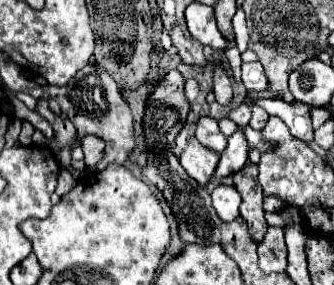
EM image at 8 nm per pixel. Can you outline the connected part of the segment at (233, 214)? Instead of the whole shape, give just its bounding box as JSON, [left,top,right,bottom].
[211,186,239,222]

